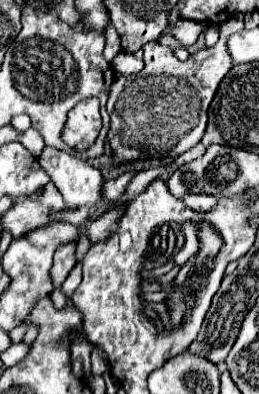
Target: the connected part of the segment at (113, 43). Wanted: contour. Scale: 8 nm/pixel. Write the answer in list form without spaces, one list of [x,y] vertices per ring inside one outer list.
[[[112,23],[108,25],[108,29],[106,29],[106,33],[104,33],[104,37],[106,37],[106,49],[104,49],[104,59],[108,61],[108,63],[112,63],[112,59],[120,53],[120,37],[118,37],[118,33],[114,31],[114,27],[112,27]]]

